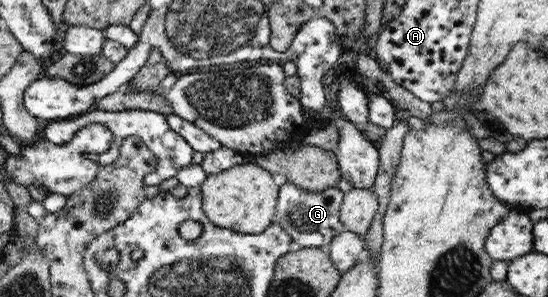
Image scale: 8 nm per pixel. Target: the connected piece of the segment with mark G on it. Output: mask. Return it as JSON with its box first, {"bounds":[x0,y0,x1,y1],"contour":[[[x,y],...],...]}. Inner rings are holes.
{"bounds":[275,183,347,247],"contour":[[[284,183],[279,187],[279,199],[275,207],[275,221],[291,235],[300,247],[327,247],[332,238],[344,232],[347,227],[340,219],[340,206],[344,193],[338,187],[330,187],[325,191],[304,191],[292,183]]]}

